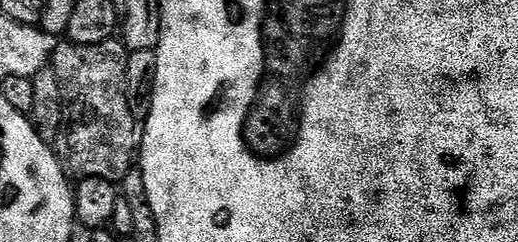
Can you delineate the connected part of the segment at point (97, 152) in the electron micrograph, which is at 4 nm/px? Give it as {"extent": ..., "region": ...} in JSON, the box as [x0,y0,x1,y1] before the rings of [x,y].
{"extent":[50,38,138,182],"region":[[[120,38],[98,46],[60,43],[55,45],[50,61],[62,86],[64,103],[64,126],[54,151],[68,176],[77,181],[106,178],[121,182],[138,160],[138,121],[132,114],[126,82],[130,53]]]}

